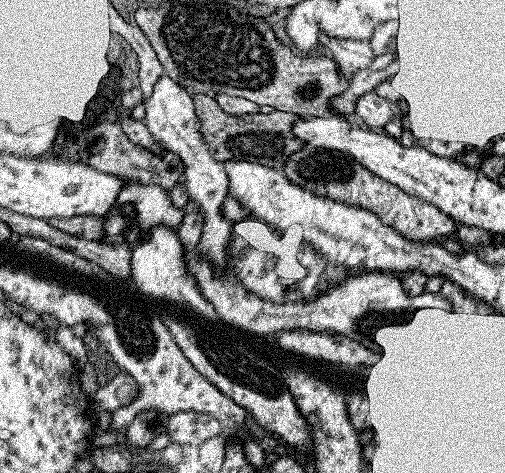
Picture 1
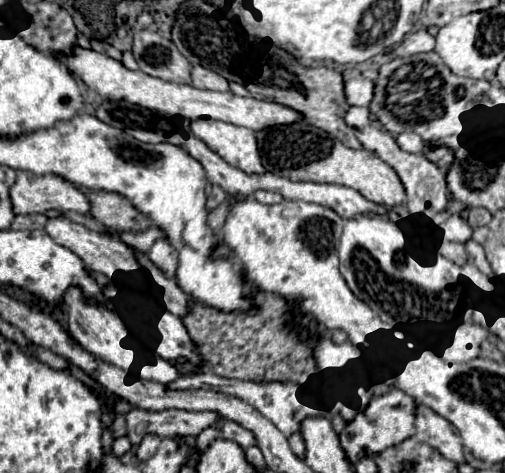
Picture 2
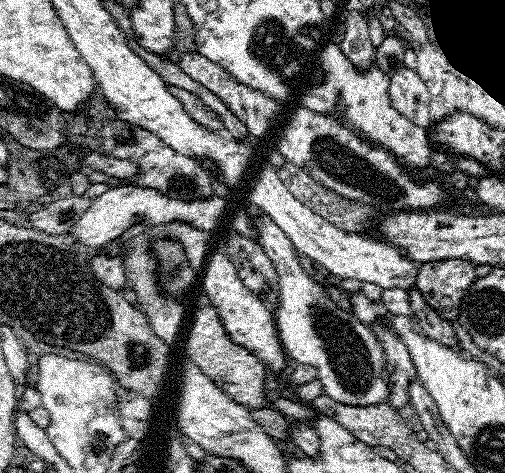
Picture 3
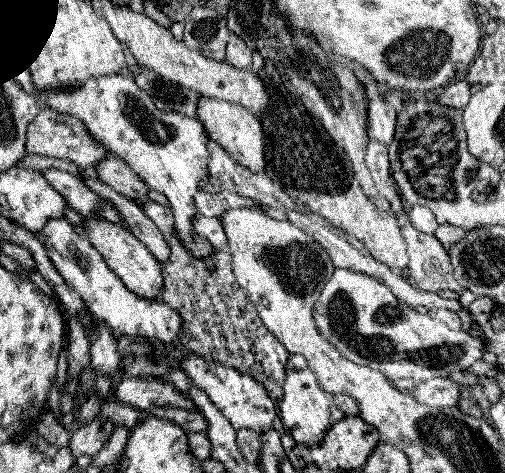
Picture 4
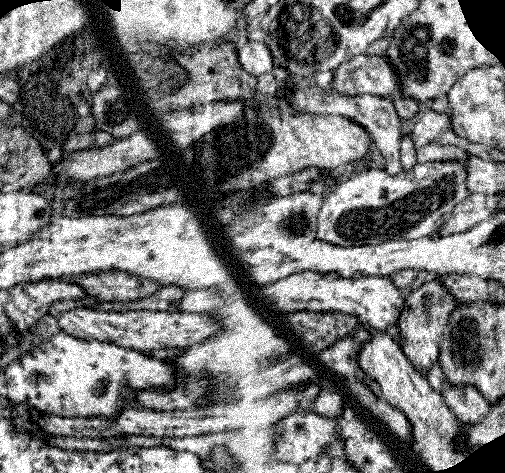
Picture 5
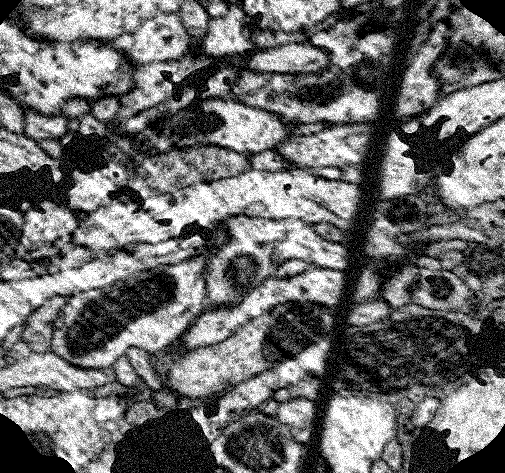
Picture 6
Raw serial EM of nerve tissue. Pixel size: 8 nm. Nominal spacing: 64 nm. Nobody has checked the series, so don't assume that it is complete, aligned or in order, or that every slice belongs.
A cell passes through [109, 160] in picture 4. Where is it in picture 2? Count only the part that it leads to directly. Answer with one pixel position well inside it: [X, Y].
[110, 210]

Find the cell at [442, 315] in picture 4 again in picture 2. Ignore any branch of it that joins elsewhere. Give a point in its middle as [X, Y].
[452, 251]

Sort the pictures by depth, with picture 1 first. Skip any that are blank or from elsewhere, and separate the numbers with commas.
1, 3, 6, 5, 2, 4

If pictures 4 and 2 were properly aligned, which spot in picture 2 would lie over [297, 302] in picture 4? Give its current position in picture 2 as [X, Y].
[325, 270]

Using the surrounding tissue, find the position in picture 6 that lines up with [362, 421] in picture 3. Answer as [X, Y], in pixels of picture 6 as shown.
[66, 371]

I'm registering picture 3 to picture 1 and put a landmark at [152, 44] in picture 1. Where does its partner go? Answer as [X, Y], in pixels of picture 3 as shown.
[24, 226]

